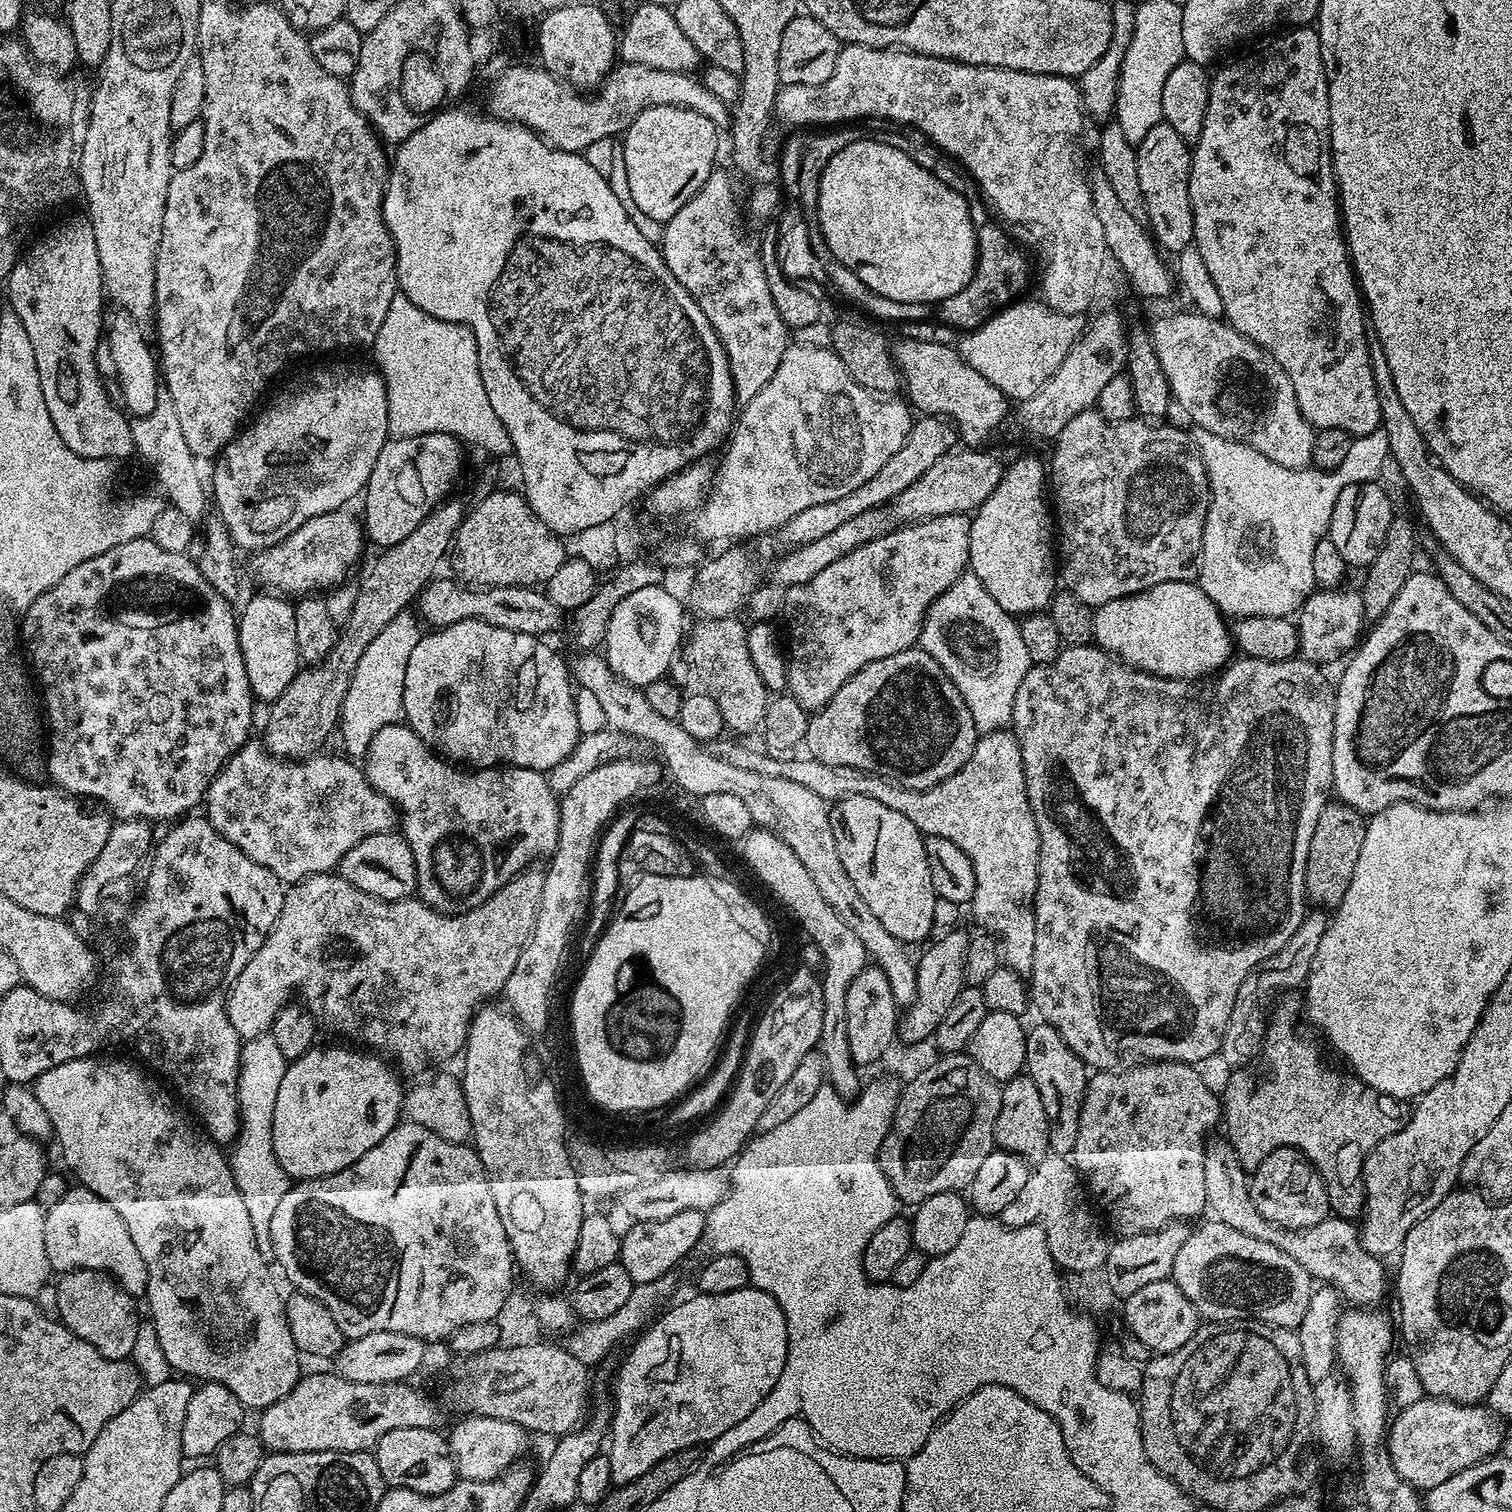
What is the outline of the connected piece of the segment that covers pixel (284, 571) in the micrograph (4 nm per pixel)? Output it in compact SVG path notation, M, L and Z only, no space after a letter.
M348 510L327 512L298 526L298 530L282 542L255 553L251 557L252 572L258 583L268 587L265 589L300 598L305 594L319 593L319 588L331 590L349 579L351 572L348 571L359 562L364 544L366 533L357 517L355 520Z

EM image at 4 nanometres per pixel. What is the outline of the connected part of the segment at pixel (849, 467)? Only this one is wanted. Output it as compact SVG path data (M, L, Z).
M789 343L786 354L782 354L782 362L778 362L778 370L774 370L774 378L770 378L770 382L766 382L766 386L762 386L762 390L758 390L758 394L754 394L754 398L750 398L735 417L732 431L723 449L724 457L721 458L720 464L718 460L718 467L714 472L712 489L708 492L703 506L697 508L691 517L692 528L696 531L695 539L700 542L709 542L714 539L744 542L747 536L760 536L763 532L775 533L777 528L790 522L794 514L802 514L802 510L806 510L809 506L822 506L822 502L834 502L834 498L842 498L842 494L850 494L850 490L855 490L857 486L862 486L862 482L874 478L874 474L878 474L878 470L882 470L886 462L890 462L890 457L898 454L902 442L906 442L906 434L910 434L912 429L914 416L909 405L903 399L902 401L896 399L900 398L881 398L877 393L863 388L846 370L842 358L838 358L838 354L832 351L831 347L815 348L812 344Z

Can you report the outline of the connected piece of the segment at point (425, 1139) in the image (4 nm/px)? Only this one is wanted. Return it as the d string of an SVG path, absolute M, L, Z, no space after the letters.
M411 1122L397 1123L390 1134L386 1134L386 1138L382 1138L382 1142L374 1146L374 1150L366 1150L366 1154L362 1154L358 1162L346 1166L346 1170L317 1180L293 1183L274 1210L274 1219L270 1222L270 1238L274 1242L276 1264L284 1271L285 1278L293 1284L291 1287L320 1300L322 1306L326 1306L326 1310L334 1314L338 1330L342 1330L348 1340L356 1340L366 1334L378 1334L378 1330L394 1330L394 1334L410 1334L425 1342L444 1342L462 1326L495 1320L505 1305L507 1296L514 1291L512 1244L506 1238L506 1226L502 1226L502 1218L498 1218L498 1206L494 1206L494 1194L490 1190L488 1176L475 1147L467 1143L451 1144L449 1140L443 1140L438 1134L426 1130L426 1126Z

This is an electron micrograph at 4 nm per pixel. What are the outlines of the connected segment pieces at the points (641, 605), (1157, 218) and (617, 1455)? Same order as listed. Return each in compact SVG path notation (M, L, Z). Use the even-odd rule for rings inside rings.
M658 585L643 587L627 595L613 608L605 632L602 655L627 684L643 686L665 679L676 651L679 648L681 651L686 636L685 605L676 597L675 591L667 590L667 587Z
M1162 122L1154 126L1154 130L1150 130L1150 134L1146 134L1146 138L1142 138L1142 142L1136 145L1136 157L1138 182L1142 186L1142 198L1146 198L1147 227L1157 245L1168 254L1193 247L1196 235L1190 198L1192 148L1185 140L1178 138L1170 125Z
M751 1286L726 1294L700 1292L695 1295L689 1300L682 1301L681 1304L673 1303L671 1306L665 1307L655 1317L654 1322L649 1323L631 1341L632 1349L629 1350L628 1357L620 1364L620 1373L616 1376L616 1405L611 1405L610 1408L610 1439L606 1444L606 1455L610 1462L610 1478L613 1485L634 1482L634 1478L646 1474L646 1470L650 1470L650 1466L662 1462L662 1458L673 1456L678 1450L707 1446L722 1434L726 1434L726 1430L730 1430L730 1426L738 1426L738 1422L742 1422L742 1418L746 1418L746 1414L750 1414L750 1410L759 1406L762 1398L766 1398L766 1394L770 1394L770 1390L774 1390L774 1386L778 1382L778 1374L782 1374L782 1366L786 1366L788 1357L786 1318L774 1297L766 1294L760 1288Z

